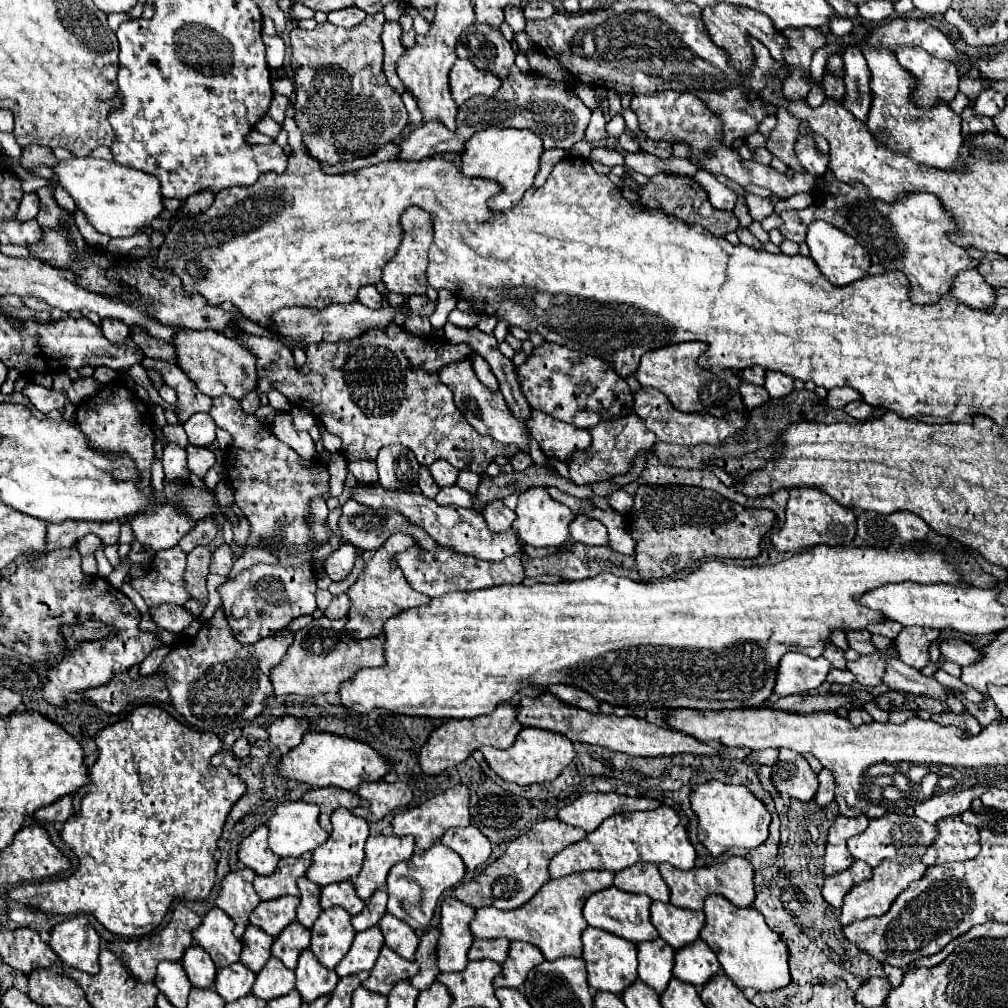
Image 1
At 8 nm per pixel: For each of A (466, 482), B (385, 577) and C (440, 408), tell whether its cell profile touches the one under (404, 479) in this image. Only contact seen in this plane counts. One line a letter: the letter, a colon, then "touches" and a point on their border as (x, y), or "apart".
A: apart
B: apart
C: touches (402, 445)

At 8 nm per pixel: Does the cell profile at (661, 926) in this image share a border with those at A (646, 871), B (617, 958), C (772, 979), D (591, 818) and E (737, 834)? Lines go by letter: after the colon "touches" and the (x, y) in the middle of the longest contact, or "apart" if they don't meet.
A: touches (660, 901)
B: apart
C: touches (704, 923)
D: apart
E: apart

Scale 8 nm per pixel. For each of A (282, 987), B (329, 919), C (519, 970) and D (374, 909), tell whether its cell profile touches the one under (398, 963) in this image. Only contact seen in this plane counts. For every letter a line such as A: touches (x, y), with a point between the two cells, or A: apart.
A: apart
B: apart
C: apart
D: apart

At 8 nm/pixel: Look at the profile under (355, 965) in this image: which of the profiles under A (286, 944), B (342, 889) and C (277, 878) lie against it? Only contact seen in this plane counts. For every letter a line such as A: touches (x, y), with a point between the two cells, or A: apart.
A: apart
B: apart
C: apart

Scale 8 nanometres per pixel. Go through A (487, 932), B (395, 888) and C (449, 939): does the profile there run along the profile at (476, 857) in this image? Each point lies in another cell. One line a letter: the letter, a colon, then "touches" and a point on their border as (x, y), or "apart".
A: apart
B: touches (455, 852)
C: apart

